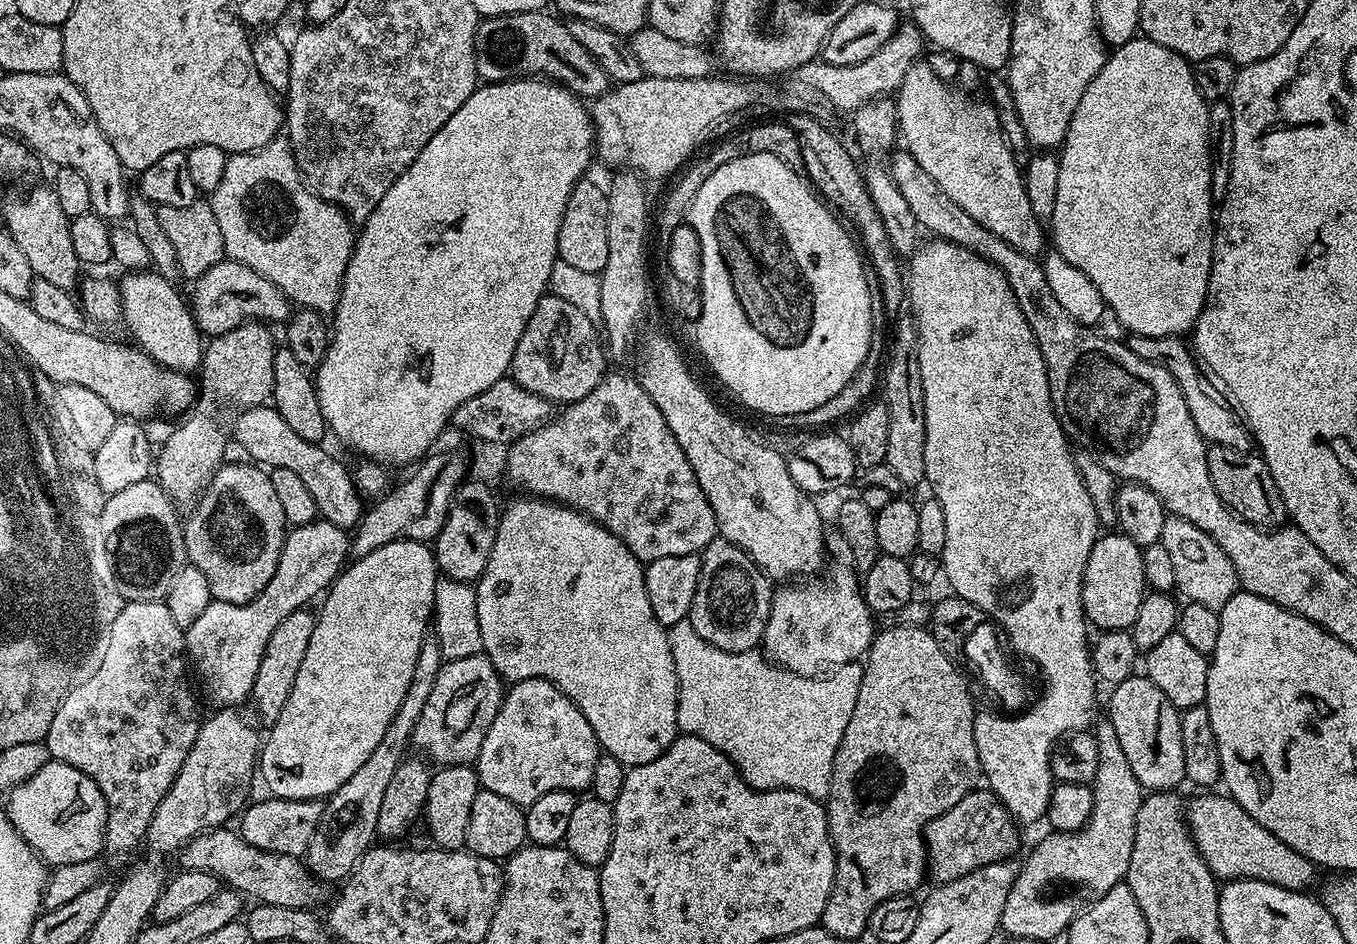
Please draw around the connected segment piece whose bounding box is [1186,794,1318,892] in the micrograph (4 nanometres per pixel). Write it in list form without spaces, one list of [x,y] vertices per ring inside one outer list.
[[[1196,794],[1186,804],[1188,831],[1192,833],[1192,841],[1196,849],[1212,871],[1217,881],[1261,880],[1274,886],[1282,886],[1291,892],[1303,892],[1311,889],[1312,879],[1318,873],[1317,865],[1312,864],[1298,850],[1286,846],[1282,838],[1274,838],[1270,830],[1266,830],[1238,802],[1227,794]]]

